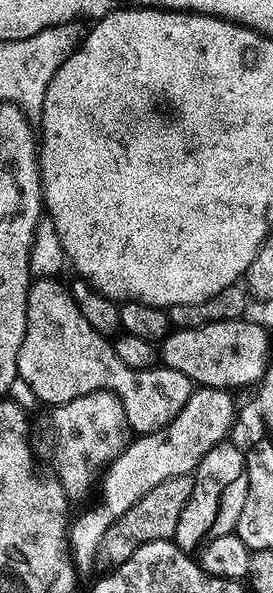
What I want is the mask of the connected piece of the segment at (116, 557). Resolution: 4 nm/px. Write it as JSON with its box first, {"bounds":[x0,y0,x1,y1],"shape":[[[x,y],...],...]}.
{"bounds":[96,473,195,567],"shape":[[[187,473],[174,479],[166,479],[166,483],[158,483],[158,487],[146,491],[146,495],[142,495],[142,499],[138,499],[138,503],[134,503],[134,507],[126,511],[126,515],[118,515],[118,519],[114,519],[110,527],[106,527],[106,535],[102,535],[102,543],[96,552],[97,562],[101,566],[108,565],[104,567],[115,567],[126,563],[126,559],[130,559],[130,555],[134,555],[138,547],[146,547],[146,543],[173,540],[182,507],[186,507],[195,482],[195,476]]]}

